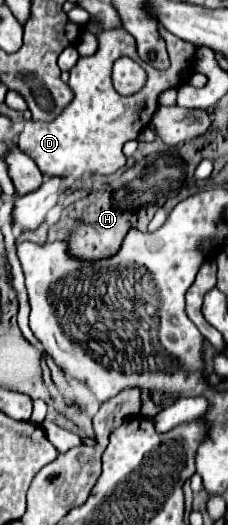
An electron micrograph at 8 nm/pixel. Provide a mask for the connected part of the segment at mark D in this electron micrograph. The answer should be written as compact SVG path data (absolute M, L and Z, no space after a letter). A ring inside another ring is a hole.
M162 26L160 30L162 36L166 38L168 52L172 56L170 70L160 72L148 66L146 62L140 62L136 52L136 42L124 28L98 34L98 44L100 44L98 52L94 56L80 58L76 66L70 70L68 86L74 92L72 102L50 122L34 122L34 120L24 122L24 130L18 136L18 148L36 162L42 174L80 180L84 174L110 176L126 166L126 156L122 152L122 146L128 140L136 140L138 132L150 124L150 114L154 114L154 110L158 108L156 102L158 94L178 84L178 72L190 68L190 60L194 54L194 44L176 38L174 34L166 32ZM120 56L132 58L148 74L146 86L131 96L122 96L112 88L110 70L114 60L118 60Z

